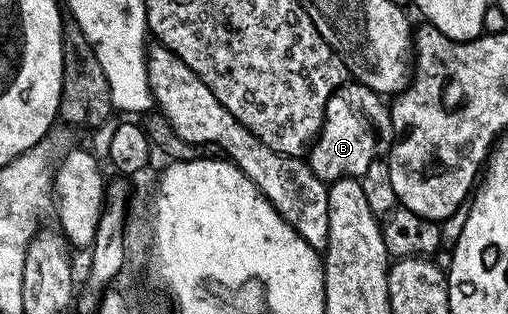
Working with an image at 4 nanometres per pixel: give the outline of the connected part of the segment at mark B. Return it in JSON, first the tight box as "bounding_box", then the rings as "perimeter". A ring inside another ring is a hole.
{"bounding_box":[309,81,391,181],"perimeter":[[[348,81],[335,90],[323,114],[323,129],[309,148],[309,162],[313,173],[324,181],[344,177],[361,177],[377,157],[375,138],[379,131],[391,135],[391,113],[388,104],[365,85]]]}

